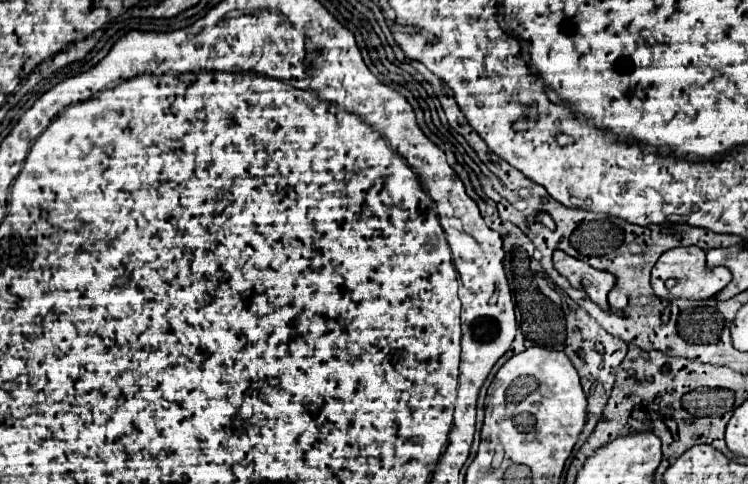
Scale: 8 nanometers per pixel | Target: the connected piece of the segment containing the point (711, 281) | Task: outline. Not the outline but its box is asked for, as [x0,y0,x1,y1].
[652,246,732,298]

